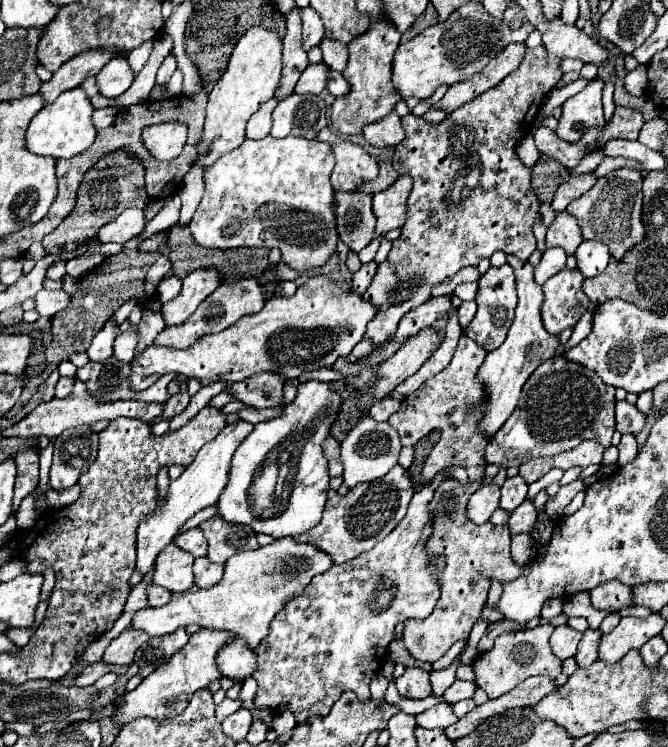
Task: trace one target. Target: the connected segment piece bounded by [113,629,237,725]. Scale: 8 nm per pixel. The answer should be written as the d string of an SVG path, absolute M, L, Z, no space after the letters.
M199 631L191 635L189 643L179 649L171 661L167 661L163 667L157 667L149 677L145 677L135 691L125 693L123 705L117 707L117 713L113 721L117 725L125 725L133 721L135 717L153 717L153 719L167 719L167 717L177 717L183 713L187 703L191 701L193 693L199 689L205 689L209 683L221 679L221 671L217 669L217 653L233 643L237 635L233 631Z

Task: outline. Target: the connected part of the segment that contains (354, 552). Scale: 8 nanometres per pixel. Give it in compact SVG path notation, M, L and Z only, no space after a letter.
M395 465L383 479L375 483L359 483L357 487L349 489L347 495L335 495L327 499L323 519L311 531L297 537L297 541L311 543L317 549L325 551L333 563L347 563L361 555L363 551L373 549L381 539L385 539L395 525L403 519L407 505L413 497L411 481L401 465Z

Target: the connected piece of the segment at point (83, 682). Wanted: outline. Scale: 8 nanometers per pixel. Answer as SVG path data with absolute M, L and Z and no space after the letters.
M102 661L94 663L85 667L81 674L74 680L73 685L78 687L85 687L94 685L94 683L103 675L109 672L115 672L116 674L124 674L128 669L128 666L107 665Z

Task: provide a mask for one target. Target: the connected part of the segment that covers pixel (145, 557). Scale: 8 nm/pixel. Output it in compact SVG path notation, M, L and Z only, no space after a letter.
M247 421L231 423L231 425L227 425L221 431L221 435L217 439L213 439L207 445L203 445L203 449L199 451L195 461L185 469L185 473L179 479L173 479L169 483L167 495L159 497L157 503L155 503L155 509L139 521L139 527L137 527L137 563L135 563L135 571L137 573L145 575L153 567L155 557L159 555L159 551L163 547L167 547L169 543L173 543L173 539L179 533L181 525L189 517L193 517L201 509L217 503L219 493L223 491L225 481L227 481L231 455L235 453L235 447L251 433L251 427L253 425L247 423Z

